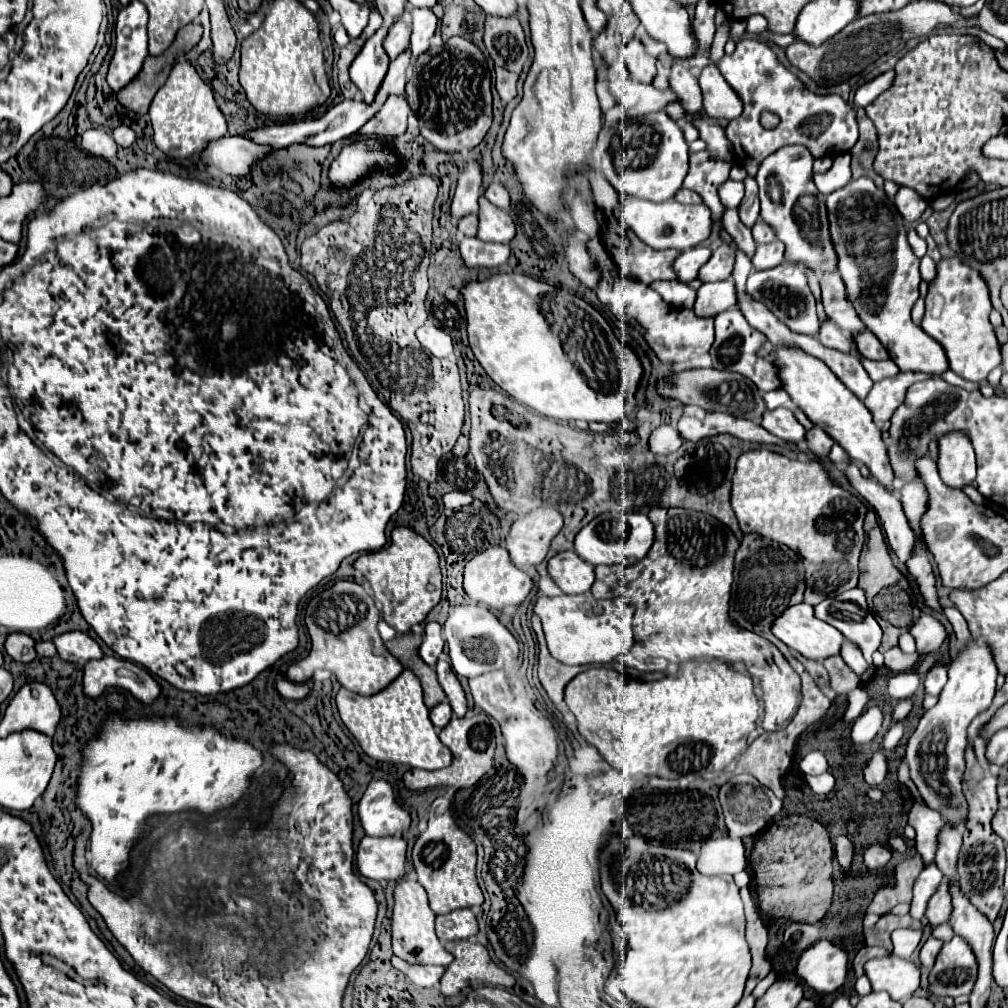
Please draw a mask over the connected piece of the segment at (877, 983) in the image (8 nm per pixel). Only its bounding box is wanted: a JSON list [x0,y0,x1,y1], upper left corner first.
[863,955,919,1001]

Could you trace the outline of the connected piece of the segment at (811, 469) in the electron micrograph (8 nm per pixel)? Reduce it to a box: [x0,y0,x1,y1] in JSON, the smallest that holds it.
[731,449,867,607]

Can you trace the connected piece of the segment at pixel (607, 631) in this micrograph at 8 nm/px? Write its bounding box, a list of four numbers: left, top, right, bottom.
[535,595,635,665]

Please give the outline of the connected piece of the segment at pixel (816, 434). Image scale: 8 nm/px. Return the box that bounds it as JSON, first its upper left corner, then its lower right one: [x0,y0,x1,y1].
[805,427,835,461]

